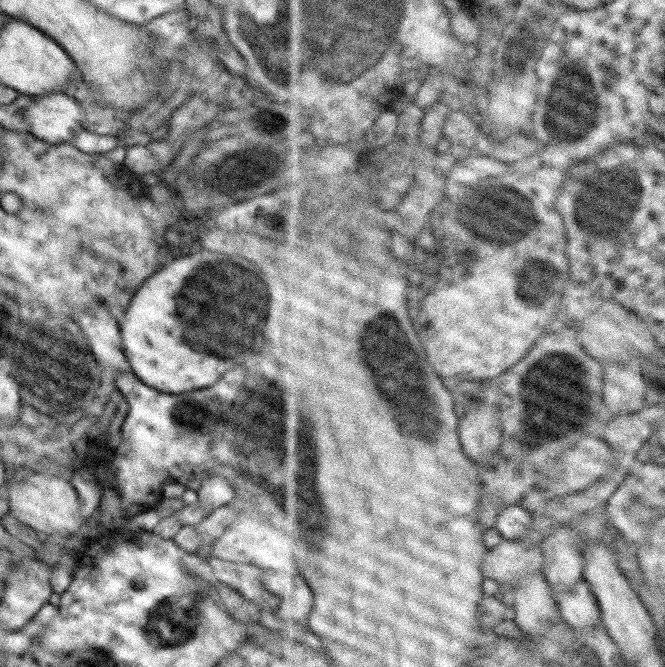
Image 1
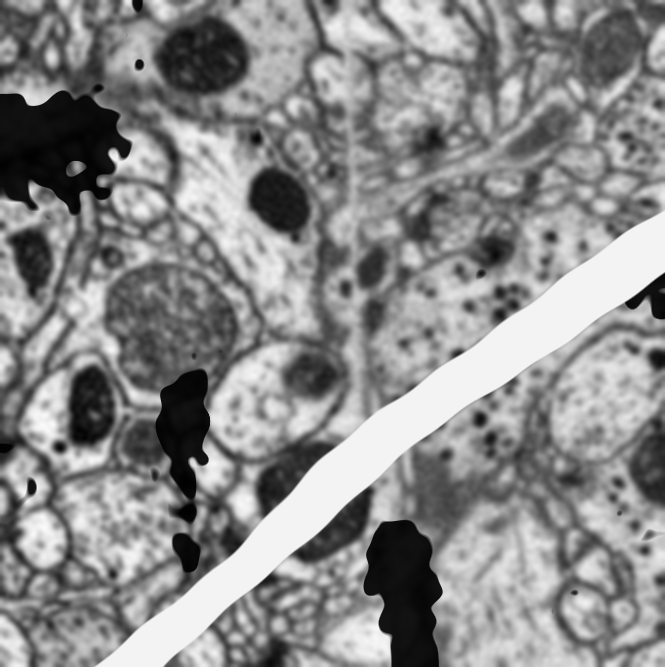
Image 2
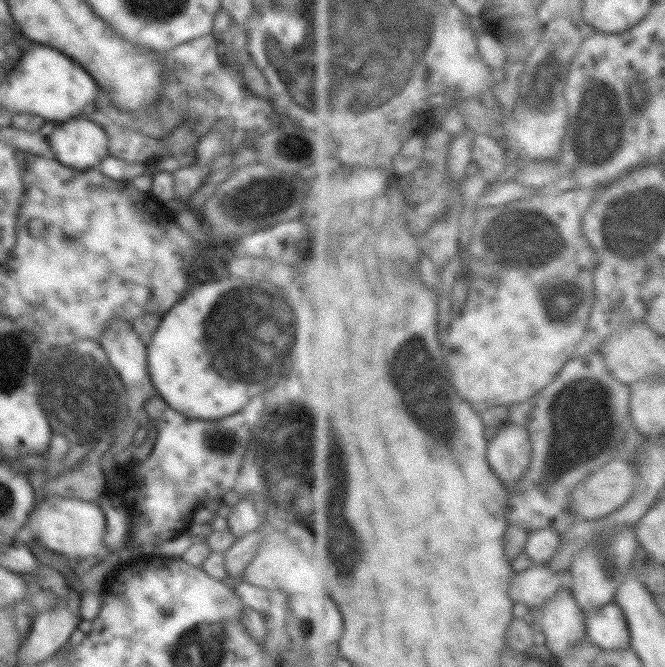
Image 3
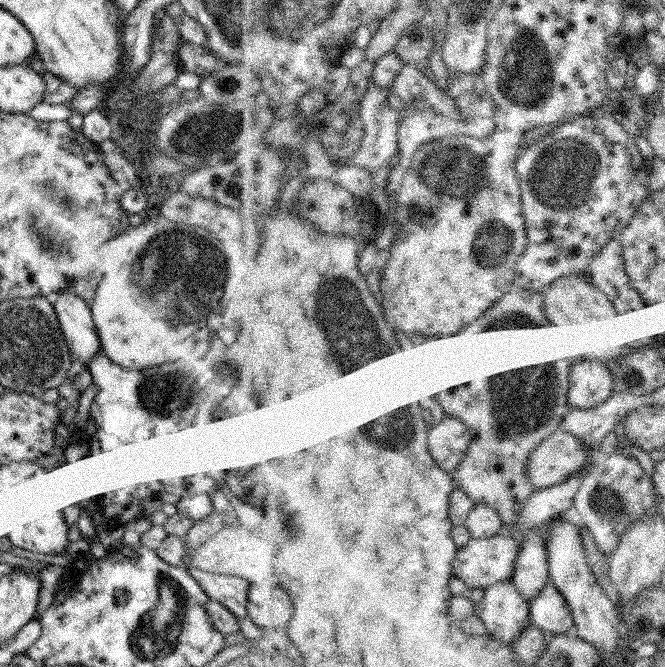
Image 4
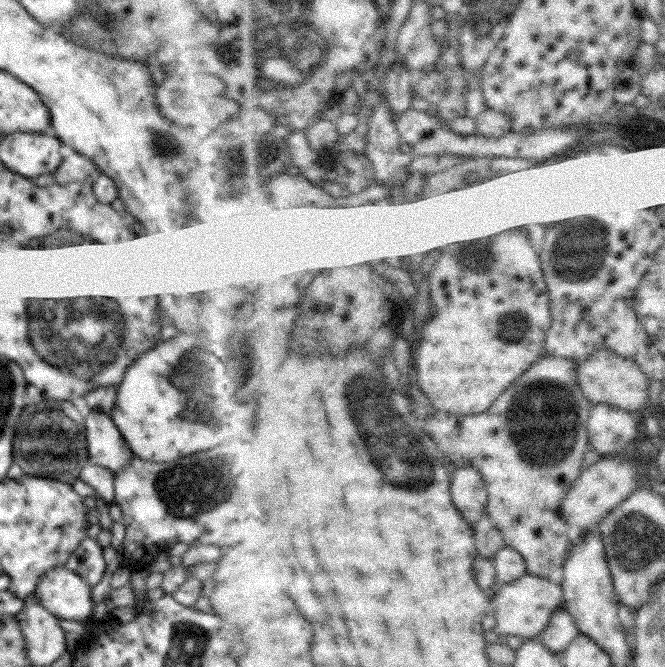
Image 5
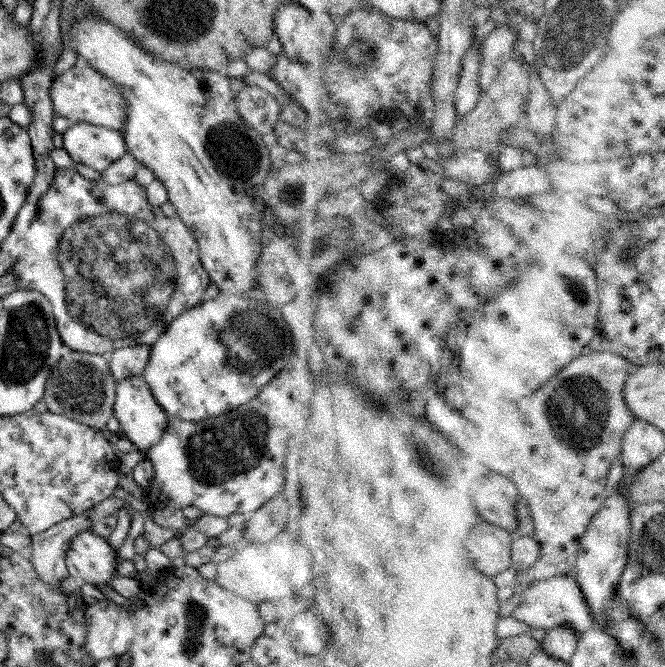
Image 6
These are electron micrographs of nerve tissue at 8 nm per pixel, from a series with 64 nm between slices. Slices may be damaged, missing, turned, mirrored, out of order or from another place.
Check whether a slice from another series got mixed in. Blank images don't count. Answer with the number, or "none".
none

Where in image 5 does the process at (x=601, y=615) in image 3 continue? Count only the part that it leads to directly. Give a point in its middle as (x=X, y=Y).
(x=588, y=662)

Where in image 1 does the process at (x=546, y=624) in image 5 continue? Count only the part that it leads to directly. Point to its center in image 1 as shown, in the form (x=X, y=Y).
(x=515, y=562)

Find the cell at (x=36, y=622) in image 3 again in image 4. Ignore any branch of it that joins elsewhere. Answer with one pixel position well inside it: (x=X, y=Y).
(x=14, y=600)

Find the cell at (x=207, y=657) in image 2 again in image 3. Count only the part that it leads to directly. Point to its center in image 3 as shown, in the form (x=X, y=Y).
(x=74, y=528)

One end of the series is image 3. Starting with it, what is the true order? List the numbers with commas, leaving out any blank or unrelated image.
3, 1, 4, 5, 6, 2

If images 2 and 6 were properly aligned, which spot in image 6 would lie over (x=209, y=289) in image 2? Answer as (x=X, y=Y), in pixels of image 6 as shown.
(x=157, y=236)

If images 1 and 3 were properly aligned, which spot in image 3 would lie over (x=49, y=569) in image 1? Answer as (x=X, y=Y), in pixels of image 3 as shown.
(x=79, y=596)

